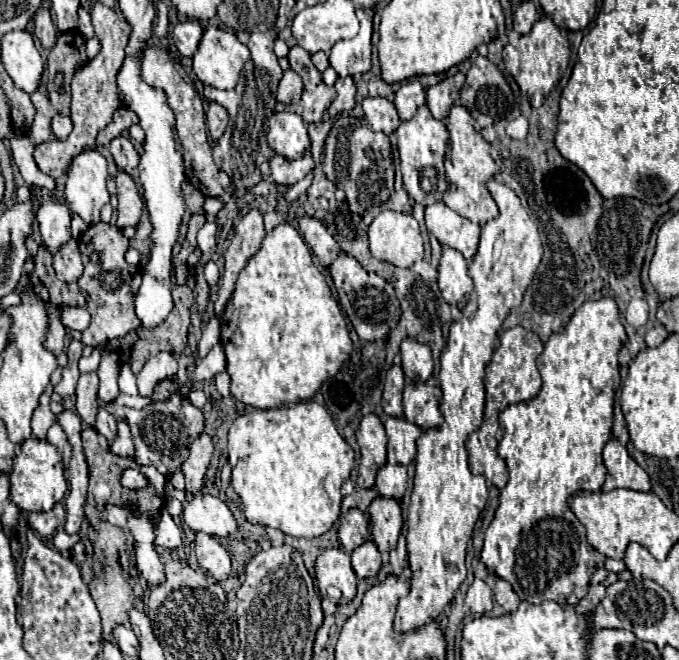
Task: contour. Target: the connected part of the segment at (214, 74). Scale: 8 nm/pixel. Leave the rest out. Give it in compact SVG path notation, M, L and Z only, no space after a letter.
M208 26L198 52L194 54L194 72L202 84L232 90L248 58L250 50L236 38L234 32Z

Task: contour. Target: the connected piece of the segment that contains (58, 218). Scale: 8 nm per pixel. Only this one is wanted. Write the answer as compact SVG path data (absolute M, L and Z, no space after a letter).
M50 200L40 204L36 212L40 234L42 234L42 246L56 254L72 236L70 236L70 210L66 204L58 200Z

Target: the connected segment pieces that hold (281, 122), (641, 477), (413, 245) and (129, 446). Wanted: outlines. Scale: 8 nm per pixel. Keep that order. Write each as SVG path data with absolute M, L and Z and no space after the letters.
M276 112L268 120L268 144L270 148L288 158L296 160L310 150L310 138L304 120L294 112Z
M612 438L604 446L604 464L608 468L604 492L616 490L616 488L630 488L630 490L640 490L640 492L650 490L648 474L628 454L626 446L622 446L616 438Z
M394 210L380 212L368 228L368 240L376 260L398 268L412 268L412 264L424 256L420 226L412 214Z
M124 420L118 422L118 438L116 442L110 446L112 454L120 454L120 456L134 456L134 444L132 444L132 436L128 430L128 424Z

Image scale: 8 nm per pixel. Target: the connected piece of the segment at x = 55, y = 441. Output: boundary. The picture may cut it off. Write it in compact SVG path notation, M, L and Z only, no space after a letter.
M54 424L50 430L48 430L48 438L46 438L52 446L56 446L62 454L62 462L64 462L64 468L68 468L70 464L70 456L72 456L72 448L70 448L70 442L66 438L66 432L62 430L60 424Z

